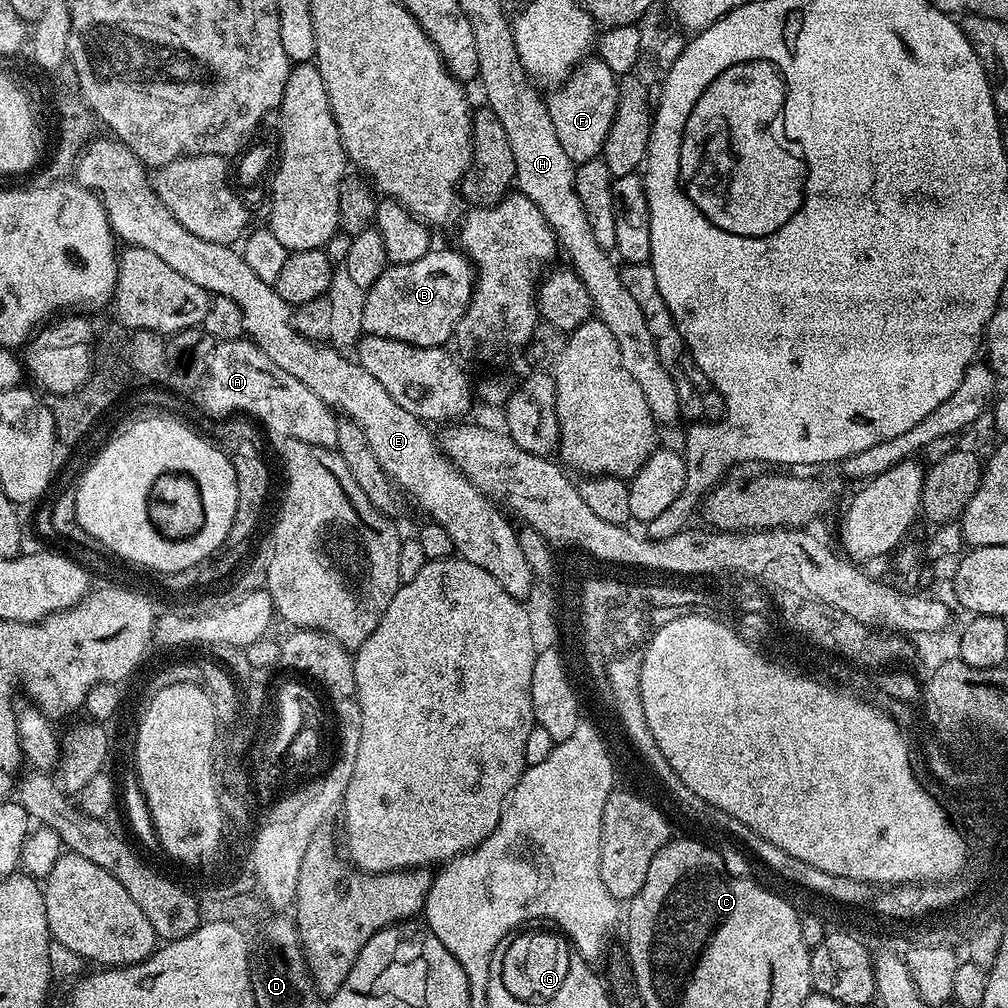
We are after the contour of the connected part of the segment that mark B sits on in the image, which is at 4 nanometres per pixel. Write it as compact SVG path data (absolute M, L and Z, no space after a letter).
M448 248L429 250L418 262L394 264L363 293L364 309L360 312L360 324L367 335L378 335L384 339L401 340L414 347L439 348L447 345L456 335L458 322L463 318L468 303L472 301L474 268L463 251L451 252Z

